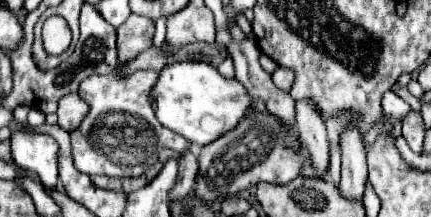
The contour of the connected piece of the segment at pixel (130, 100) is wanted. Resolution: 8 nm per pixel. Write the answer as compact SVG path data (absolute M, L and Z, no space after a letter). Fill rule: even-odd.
M136 70L126 78L106 74L82 80L78 94L90 106L90 112L80 126L70 132L72 160L80 172L88 176L106 174L118 178L140 176L158 160L162 148L172 148L182 154L190 146L182 136L158 124L148 100L148 92L156 78L158 72L154 70Z

